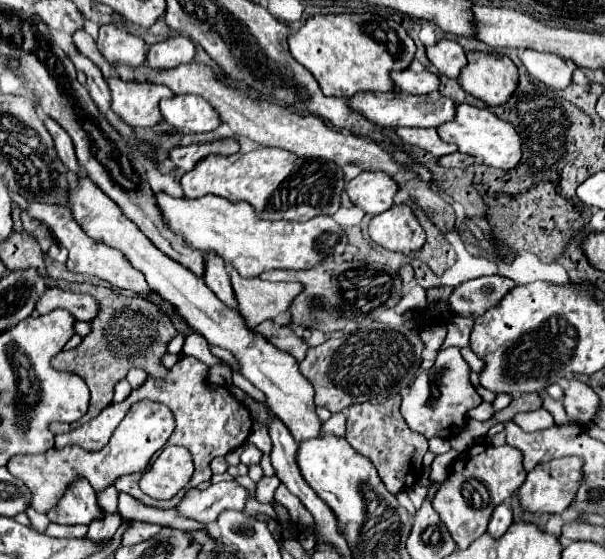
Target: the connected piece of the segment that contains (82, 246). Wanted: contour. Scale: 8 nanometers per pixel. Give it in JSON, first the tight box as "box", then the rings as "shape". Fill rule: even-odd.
{"box":[27,203,193,335],"shape":[[[29,203],[29,209],[27,209],[27,211],[29,211],[31,217],[35,217],[35,219],[39,219],[39,221],[45,221],[45,223],[51,227],[51,231],[53,231],[55,239],[59,241],[59,245],[63,245],[63,247],[69,249],[69,259],[67,259],[69,271],[93,275],[93,277],[97,277],[97,279],[107,281],[111,287],[117,287],[117,289],[129,289],[129,291],[141,295],[143,299],[151,301],[155,307],[159,307],[159,309],[171,319],[171,323],[175,325],[175,329],[177,329],[179,333],[189,335],[189,333],[193,331],[193,327],[191,327],[181,315],[175,315],[175,311],[173,311],[167,303],[161,303],[161,301],[159,301],[159,293],[147,285],[147,281],[143,279],[143,273],[137,271],[135,267],[131,267],[131,263],[127,261],[127,257],[125,257],[121,251],[117,251],[117,249],[113,249],[113,247],[107,247],[107,245],[101,243],[101,241],[91,239],[91,237],[77,225],[77,221],[73,219],[73,215],[71,215],[71,211],[69,211],[67,207],[47,205],[47,203]]]}

